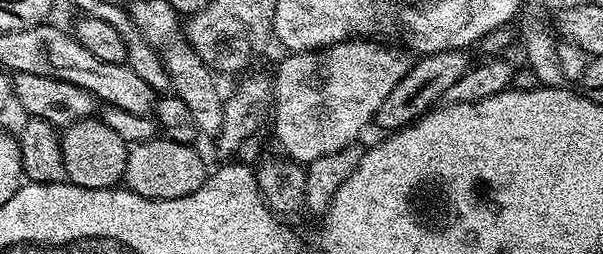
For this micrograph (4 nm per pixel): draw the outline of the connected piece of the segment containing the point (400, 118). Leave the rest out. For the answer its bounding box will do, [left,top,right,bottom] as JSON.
[374,50,470,133]

